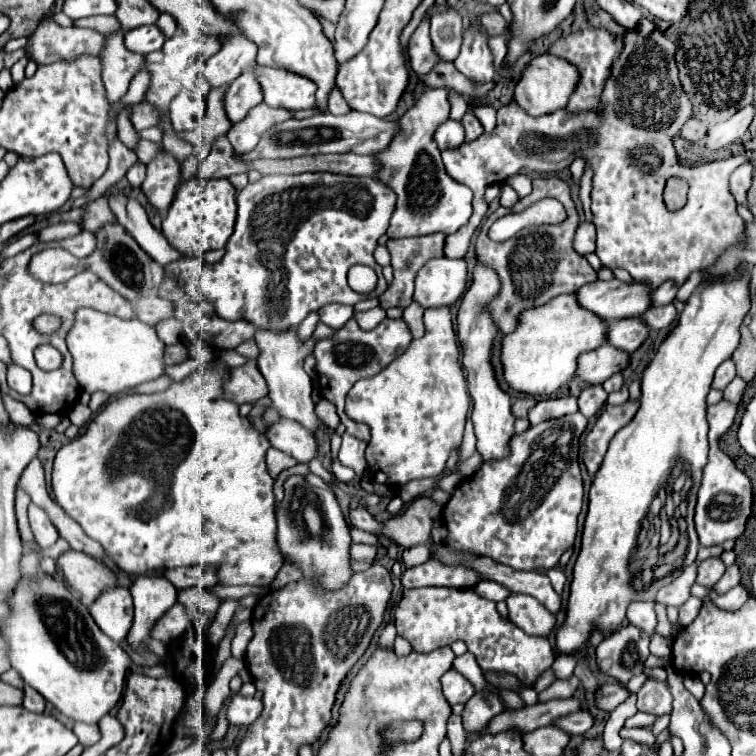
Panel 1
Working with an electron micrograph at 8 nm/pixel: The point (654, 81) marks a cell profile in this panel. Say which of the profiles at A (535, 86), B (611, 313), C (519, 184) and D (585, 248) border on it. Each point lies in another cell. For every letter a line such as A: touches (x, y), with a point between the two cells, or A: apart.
A: touches (535, 115)
B: touches (644, 283)
C: touches (518, 174)
D: touches (595, 236)

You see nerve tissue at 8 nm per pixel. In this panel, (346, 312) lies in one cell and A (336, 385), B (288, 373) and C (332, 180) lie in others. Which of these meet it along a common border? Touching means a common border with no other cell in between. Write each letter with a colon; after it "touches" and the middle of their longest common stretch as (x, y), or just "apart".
A: touches (345, 323)
B: touches (327, 325)
C: touches (336, 303)

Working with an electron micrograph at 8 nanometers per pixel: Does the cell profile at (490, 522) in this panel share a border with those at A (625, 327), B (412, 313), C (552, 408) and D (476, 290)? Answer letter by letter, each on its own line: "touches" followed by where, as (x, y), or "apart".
A: apart
B: apart
C: touches (552, 418)
D: touches (503, 457)

